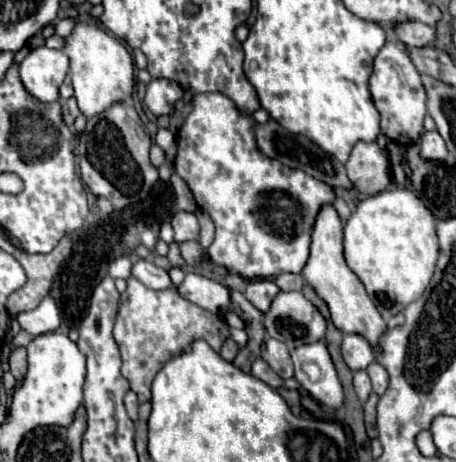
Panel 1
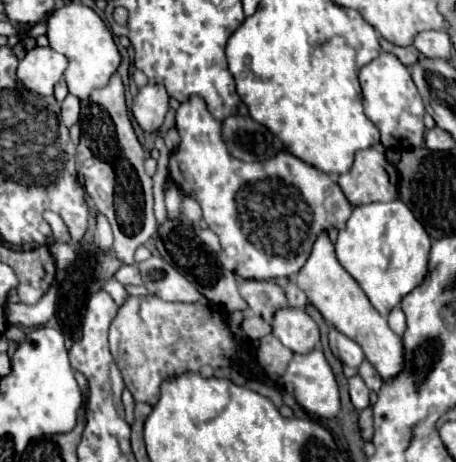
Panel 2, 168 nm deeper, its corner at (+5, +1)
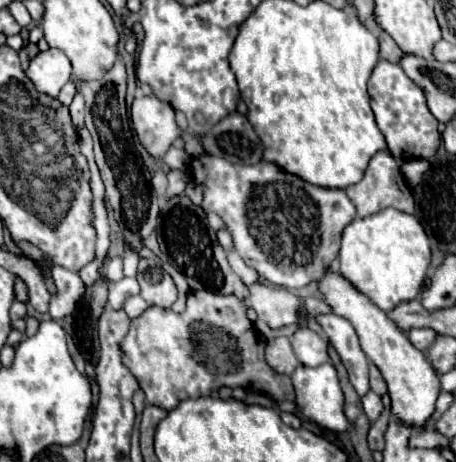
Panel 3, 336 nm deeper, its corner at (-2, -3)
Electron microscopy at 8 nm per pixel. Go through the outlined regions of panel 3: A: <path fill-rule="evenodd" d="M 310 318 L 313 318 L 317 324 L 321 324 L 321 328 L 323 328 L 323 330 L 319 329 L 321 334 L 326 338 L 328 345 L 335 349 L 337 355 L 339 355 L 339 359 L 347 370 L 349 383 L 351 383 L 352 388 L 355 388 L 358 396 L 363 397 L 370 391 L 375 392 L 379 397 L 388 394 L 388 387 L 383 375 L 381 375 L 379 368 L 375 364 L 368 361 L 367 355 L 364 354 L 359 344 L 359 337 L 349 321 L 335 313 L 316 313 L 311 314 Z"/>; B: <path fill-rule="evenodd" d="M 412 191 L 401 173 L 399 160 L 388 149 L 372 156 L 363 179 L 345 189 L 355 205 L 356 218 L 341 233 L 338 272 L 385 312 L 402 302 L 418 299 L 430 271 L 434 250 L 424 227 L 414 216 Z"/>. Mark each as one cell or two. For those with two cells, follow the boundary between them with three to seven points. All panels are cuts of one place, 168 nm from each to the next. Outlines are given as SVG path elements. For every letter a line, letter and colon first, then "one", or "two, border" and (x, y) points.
A: two, border (369, 362), (367, 370), (370, 390)
B: two, border (413, 215), (394, 207), (385, 207), (365, 217), (356, 217)

